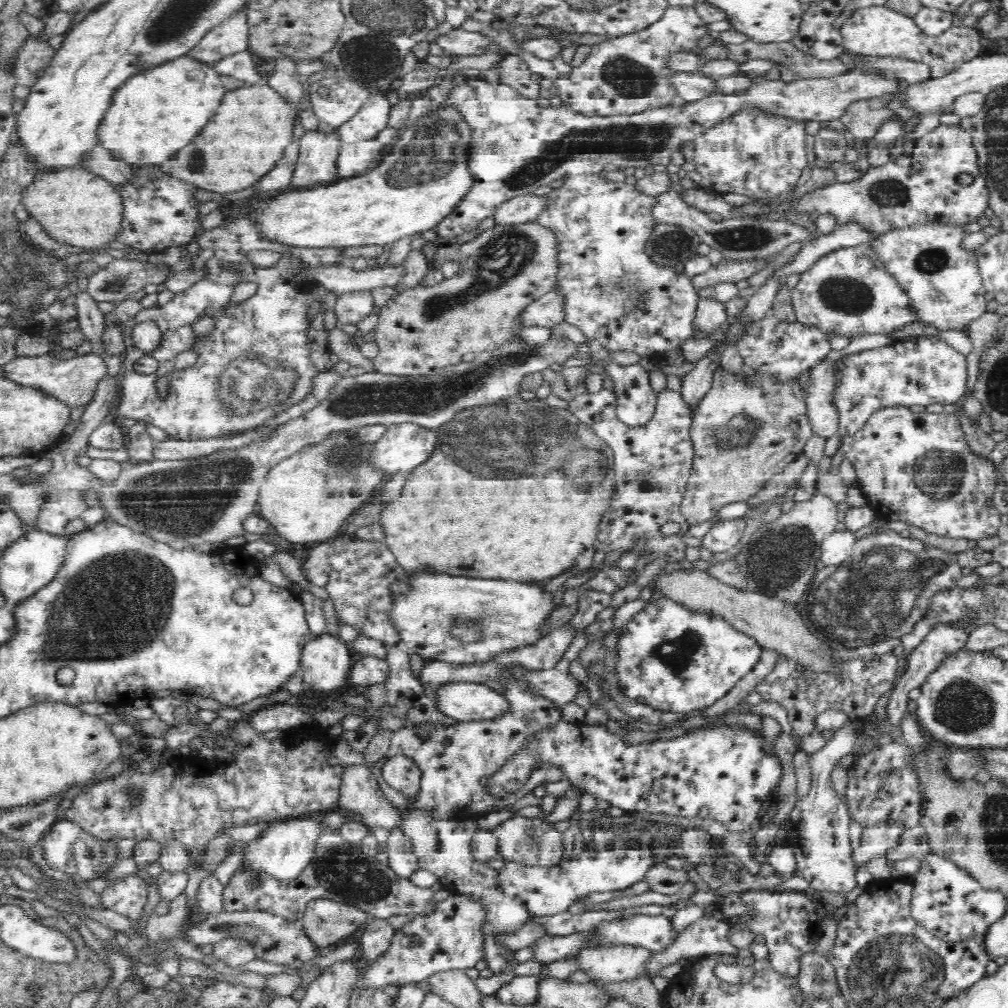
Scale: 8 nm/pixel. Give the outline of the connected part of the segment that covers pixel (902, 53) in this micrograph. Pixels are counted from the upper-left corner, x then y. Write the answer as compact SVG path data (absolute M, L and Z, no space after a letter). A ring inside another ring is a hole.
M885 5L862 8L845 21L839 32L846 51L853 55L908 58L926 64L932 79L955 72L985 50L984 41L975 28L952 26L938 36L931 36L923 32L912 17L888 9Z

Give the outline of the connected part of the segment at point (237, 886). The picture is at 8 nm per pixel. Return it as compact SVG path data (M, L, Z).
M338 834L320 836L310 864L291 879L278 879L266 869L243 863L234 870L223 890L224 910L230 912L266 911L300 921L312 900L326 899L348 904L367 912L372 918L390 920L396 916L432 918L438 912L436 892L402 878L375 856L366 856L359 847L345 844Z

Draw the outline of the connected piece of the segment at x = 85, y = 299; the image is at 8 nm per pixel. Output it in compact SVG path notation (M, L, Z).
M79 291L75 300L77 308L77 321L80 329L84 331L86 339L99 347L103 326L106 323L105 314L99 311L97 304L86 292Z

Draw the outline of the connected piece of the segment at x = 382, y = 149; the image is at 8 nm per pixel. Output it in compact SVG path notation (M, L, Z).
M378 139L343 144L338 158L337 176L348 179L376 168L390 150Z

